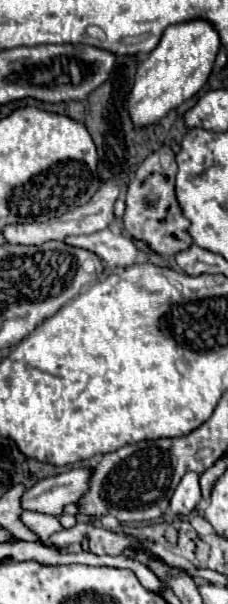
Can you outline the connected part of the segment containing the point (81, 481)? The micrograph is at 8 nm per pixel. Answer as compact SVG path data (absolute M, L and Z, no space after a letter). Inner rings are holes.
M82 467L54 475L52 479L40 479L36 485L24 491L20 499L22 509L60 515L64 505L76 503L86 493L88 477L90 467Z

